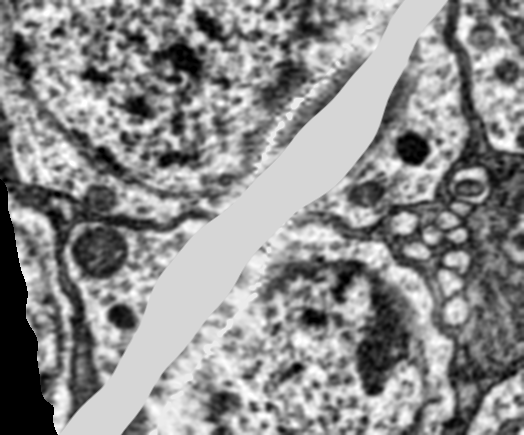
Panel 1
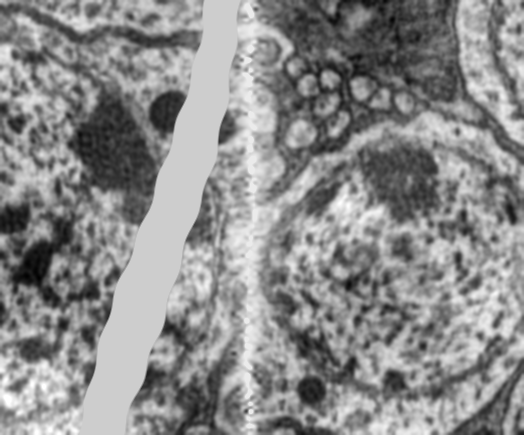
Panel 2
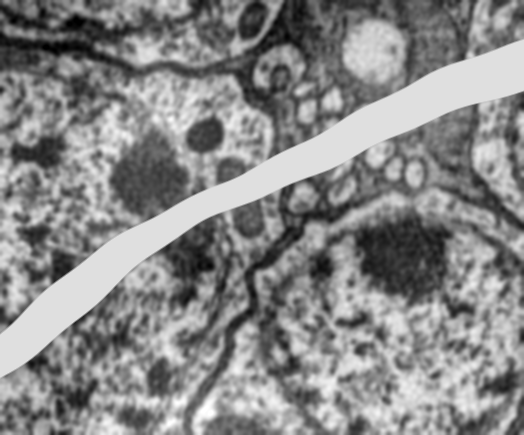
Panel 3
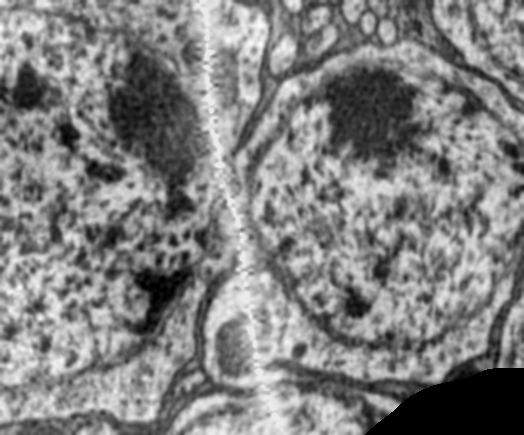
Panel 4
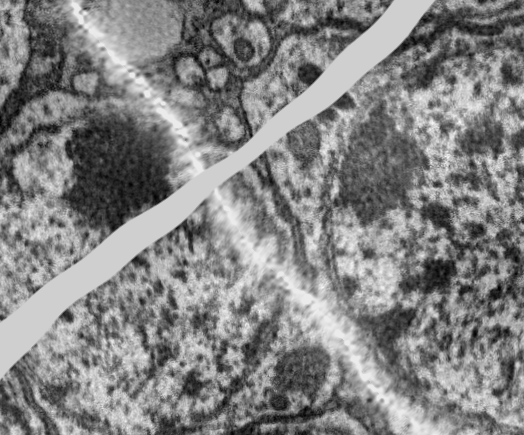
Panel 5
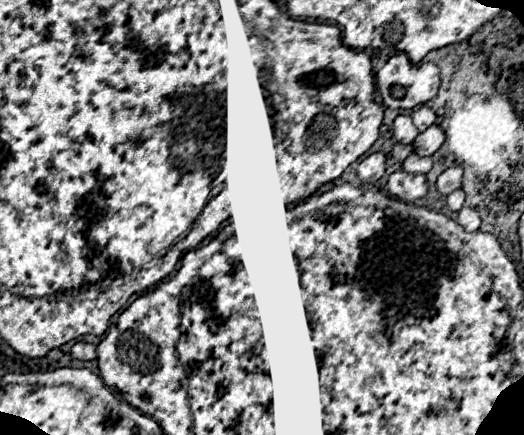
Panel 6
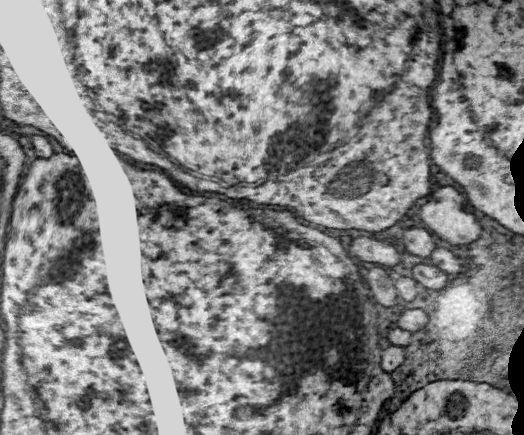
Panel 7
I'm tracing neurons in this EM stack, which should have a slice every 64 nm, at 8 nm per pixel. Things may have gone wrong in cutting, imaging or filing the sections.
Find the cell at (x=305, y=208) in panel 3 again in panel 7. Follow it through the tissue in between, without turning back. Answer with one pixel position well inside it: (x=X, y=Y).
(x=369, y=250)

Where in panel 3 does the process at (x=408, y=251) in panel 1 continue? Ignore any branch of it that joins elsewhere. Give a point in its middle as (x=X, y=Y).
(x=339, y=195)

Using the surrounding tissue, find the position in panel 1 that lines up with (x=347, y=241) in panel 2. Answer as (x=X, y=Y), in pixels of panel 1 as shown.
(x=328, y=325)

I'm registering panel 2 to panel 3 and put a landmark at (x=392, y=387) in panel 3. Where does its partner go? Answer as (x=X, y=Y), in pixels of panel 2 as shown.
(x=391, y=326)

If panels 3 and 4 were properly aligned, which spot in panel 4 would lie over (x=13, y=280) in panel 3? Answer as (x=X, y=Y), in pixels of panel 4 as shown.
(x=4, y=245)

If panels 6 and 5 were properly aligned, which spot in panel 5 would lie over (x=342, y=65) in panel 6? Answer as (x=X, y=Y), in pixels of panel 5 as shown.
(x=301, y=53)

